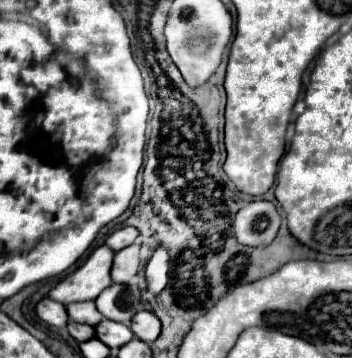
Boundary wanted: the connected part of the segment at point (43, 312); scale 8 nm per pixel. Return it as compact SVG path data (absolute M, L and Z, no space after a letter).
M44 297L38 301L36 305L36 315L46 321L48 325L54 327L66 327L68 325L68 315L66 315L66 307L50 297Z

